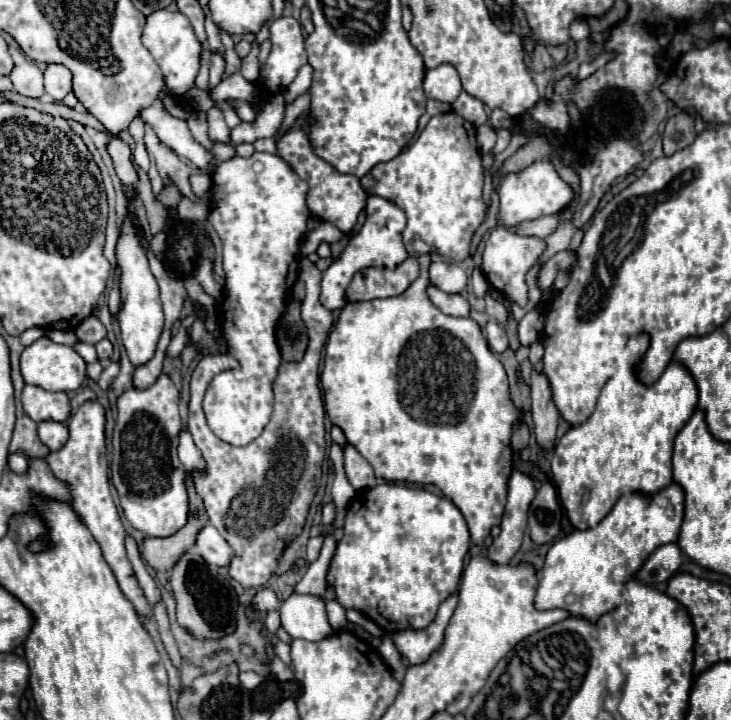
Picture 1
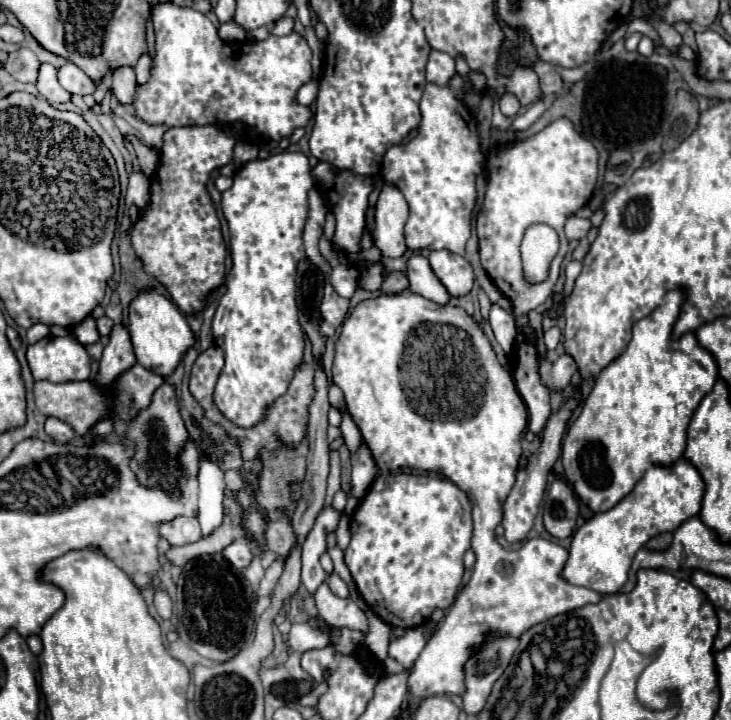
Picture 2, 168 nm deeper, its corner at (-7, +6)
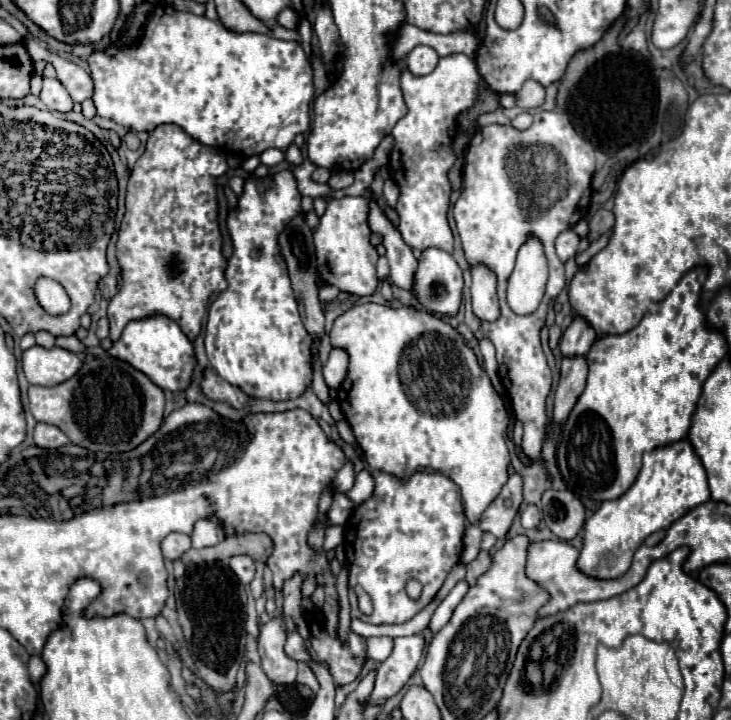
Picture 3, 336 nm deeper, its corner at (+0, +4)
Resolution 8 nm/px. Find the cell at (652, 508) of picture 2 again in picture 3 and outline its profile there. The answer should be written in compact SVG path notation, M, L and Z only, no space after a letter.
M687 438L653 448L643 456L643 468L635 484L623 496L603 502L601 508L585 522L583 548L577 562L579 570L593 578L621 578L621 574L629 570L635 550L649 534L667 530L675 520L709 498L705 468Z

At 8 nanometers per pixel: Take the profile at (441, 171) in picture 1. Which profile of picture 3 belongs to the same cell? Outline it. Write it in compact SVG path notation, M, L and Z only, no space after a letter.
M449 54L439 58L437 68L427 76L415 76L409 70L401 70L401 90L407 106L407 114L395 124L393 150L391 150L391 176L401 188L395 210L399 212L399 232L407 246L417 250L441 248L453 252L453 234L447 222L451 184L447 172L455 162L451 150L453 136L457 132L457 116L471 108L477 98L477 84L481 76L475 60L465 54Z

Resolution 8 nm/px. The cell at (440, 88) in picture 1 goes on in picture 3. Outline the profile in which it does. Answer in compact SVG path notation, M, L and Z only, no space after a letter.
M415 46L409 54L407 54L407 58L405 58L405 64L407 64L407 68L413 72L413 74L417 74L417 76L421 76L421 74L429 74L429 72L433 72L433 66L437 66L437 52L431 48L431 46Z

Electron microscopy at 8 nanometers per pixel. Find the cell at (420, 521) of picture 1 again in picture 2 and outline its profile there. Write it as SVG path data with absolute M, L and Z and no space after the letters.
M390 474L376 476L350 518L352 540L346 548L346 566L370 610L392 628L416 628L430 620L436 608L446 610L462 584L464 552L472 538L472 508L468 496L450 480L438 476Z

